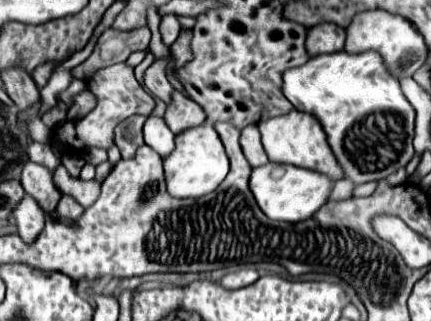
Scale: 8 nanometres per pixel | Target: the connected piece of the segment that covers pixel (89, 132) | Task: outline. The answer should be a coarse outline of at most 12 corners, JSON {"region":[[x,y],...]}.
{"region":[[127,64],[101,68],[87,88],[97,106],[65,122],[55,142],[69,154],[111,148],[115,126],[149,116],[155,100]]}

